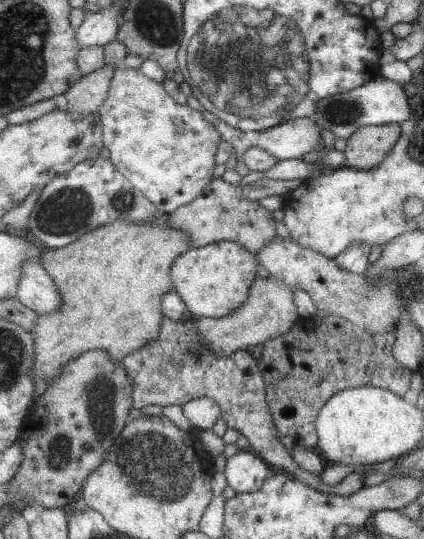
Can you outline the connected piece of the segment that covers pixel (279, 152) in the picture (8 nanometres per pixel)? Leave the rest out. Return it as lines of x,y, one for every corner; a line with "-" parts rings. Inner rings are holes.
294,117
284,123
258,131
258,140
255,146
264,149
264,152
274,159
301,159
304,154
316,149
321,138
320,130
320,127
309,117

